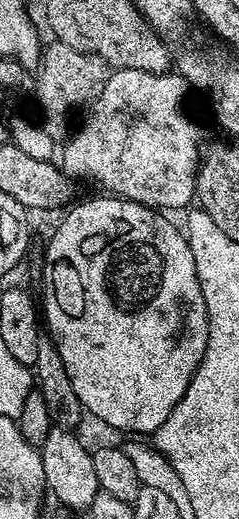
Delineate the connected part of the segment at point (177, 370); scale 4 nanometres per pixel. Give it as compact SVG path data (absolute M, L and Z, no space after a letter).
M110 198L111 200L87 200L84 204L76 203L74 207L66 213L67 217L59 224L59 229L51 236L51 241L47 244L47 261L43 264L43 300L41 296L41 320L45 325L46 335L50 336L52 342L55 343L57 354L61 354L61 362L65 362L65 374L69 374L69 382L73 382L73 391L77 394L77 398L81 398L84 409L88 413L91 412L103 424L108 424L111 428L120 428L123 432L147 432L153 434L161 426L161 422L165 422L165 418L169 418L169 414L173 410L173 406L177 406L177 402L181 402L181 398L185 394L185 390L189 386L189 382L193 378L193 374L197 370L197 366L201 362L201 358L207 349L207 339L209 338L209 318L207 317L207 307L205 306L205 294L201 290L201 282L197 278L197 266L193 262L193 250L187 245L187 237L182 231L179 232L166 220L162 211L156 210L145 204L138 204L132 200L122 198Z

